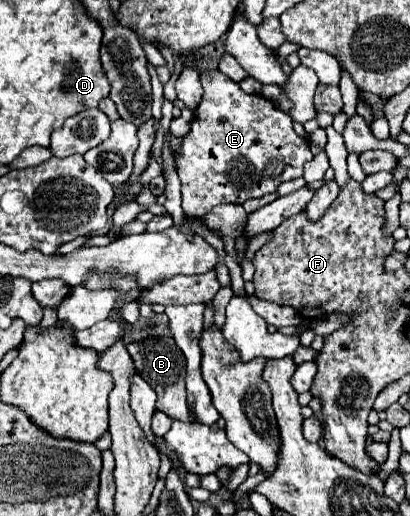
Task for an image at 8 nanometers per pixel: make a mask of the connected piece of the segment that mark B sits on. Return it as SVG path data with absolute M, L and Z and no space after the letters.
M149 337L145 341L129 343L127 351L135 363L137 373L151 385L151 389L157 393L157 409L163 411L171 419L179 421L197 421L195 415L189 409L187 403L187 391L185 391L185 357L181 349L175 345L173 337Z

